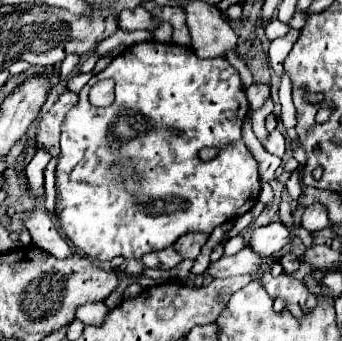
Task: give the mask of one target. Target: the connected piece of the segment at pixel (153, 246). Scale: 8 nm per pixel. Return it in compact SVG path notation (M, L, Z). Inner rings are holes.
M142 42L142 44L134 44L130 48L126 48L122 54L118 54L112 64L102 70L100 74L92 76L90 82L82 88L80 92L80 102L68 112L68 116L62 122L62 138L60 138L60 162L56 168L56 214L58 214L58 224L62 228L62 232L66 234L66 238L86 256L108 262L114 256L122 256L122 258L140 258L148 252L154 250L164 250L168 246L172 246L182 234L188 232L206 232L210 234L216 226L230 222L238 216L242 216L244 212L252 210L252 206L258 202L258 194L260 194L260 178L258 178L258 164L254 160L254 156L250 154L250 150L244 146L242 136L240 136L240 128L242 128L242 120L248 112L248 100L240 82L240 76L236 72L234 66L228 64L226 58L198 58L190 48L178 46L178 44L160 44L160 42ZM104 78L114 78L116 82L116 100L112 102L112 106L108 108L96 108L88 102L88 90L104 80ZM202 148L218 148L218 156L212 160L200 160L198 152Z

